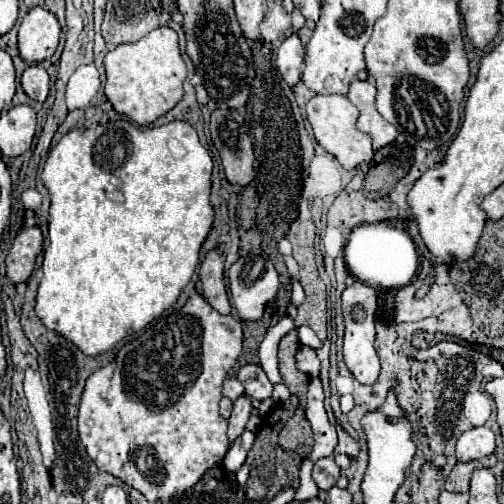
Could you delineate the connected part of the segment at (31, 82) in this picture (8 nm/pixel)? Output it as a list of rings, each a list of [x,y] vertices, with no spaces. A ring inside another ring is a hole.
[[[30,65],[24,73],[22,73],[22,89],[26,91],[26,95],[38,103],[44,103],[50,91],[50,79],[48,73],[42,65]]]

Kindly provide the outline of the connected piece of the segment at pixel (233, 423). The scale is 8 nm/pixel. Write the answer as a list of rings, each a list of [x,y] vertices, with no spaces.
[[[240,395],[236,401],[234,401],[234,409],[232,409],[232,415],[228,419],[228,439],[234,441],[238,435],[242,435],[246,423],[248,423],[248,417],[250,417],[250,411],[252,411],[252,401],[248,395]]]

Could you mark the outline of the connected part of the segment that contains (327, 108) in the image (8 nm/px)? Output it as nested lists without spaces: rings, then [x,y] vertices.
[[[316,95],[310,99],[306,113],[308,113],[308,121],[314,129],[316,141],[328,153],[332,153],[344,169],[356,169],[364,163],[366,165],[372,163],[372,157],[374,157],[372,139],[366,133],[356,129],[358,111],[356,111],[356,105],[352,105],[346,95]]]

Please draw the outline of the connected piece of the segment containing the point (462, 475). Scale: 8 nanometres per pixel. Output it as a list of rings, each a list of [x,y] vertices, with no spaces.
[[[496,455],[476,459],[476,461],[468,461],[468,463],[456,463],[456,467],[452,469],[452,473],[446,479],[444,489],[450,493],[466,493],[470,487],[472,471],[482,469],[482,467],[494,467],[494,465],[496,465]]]

